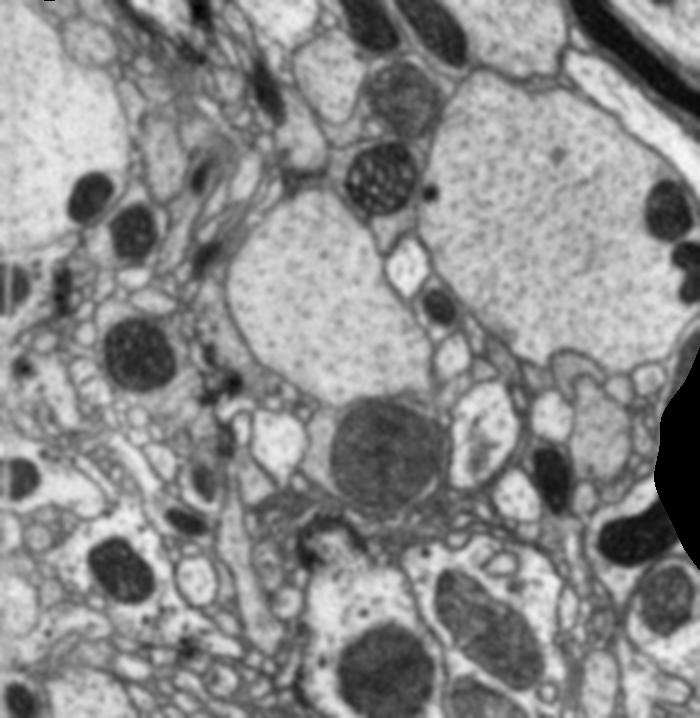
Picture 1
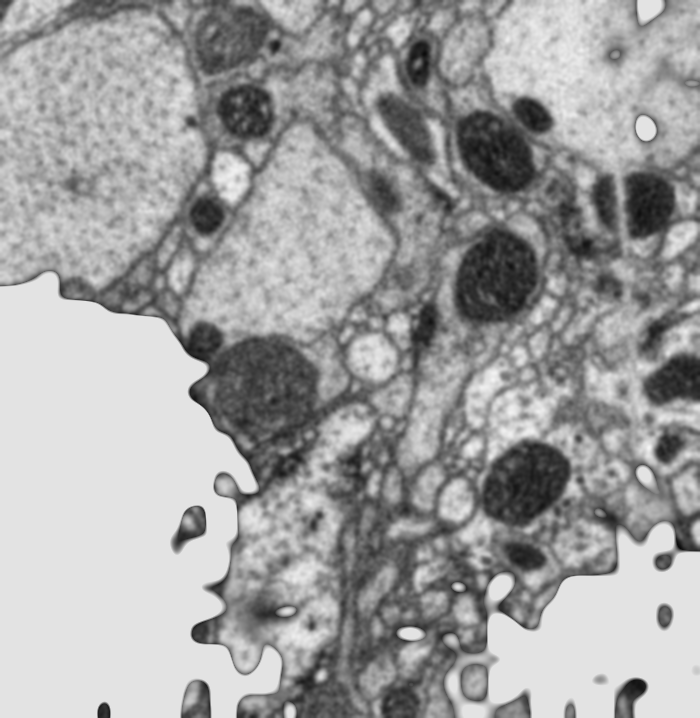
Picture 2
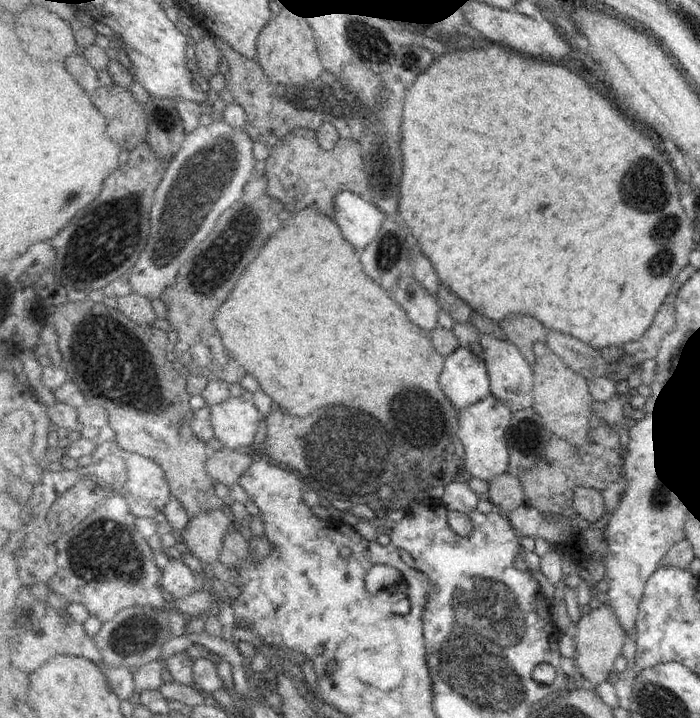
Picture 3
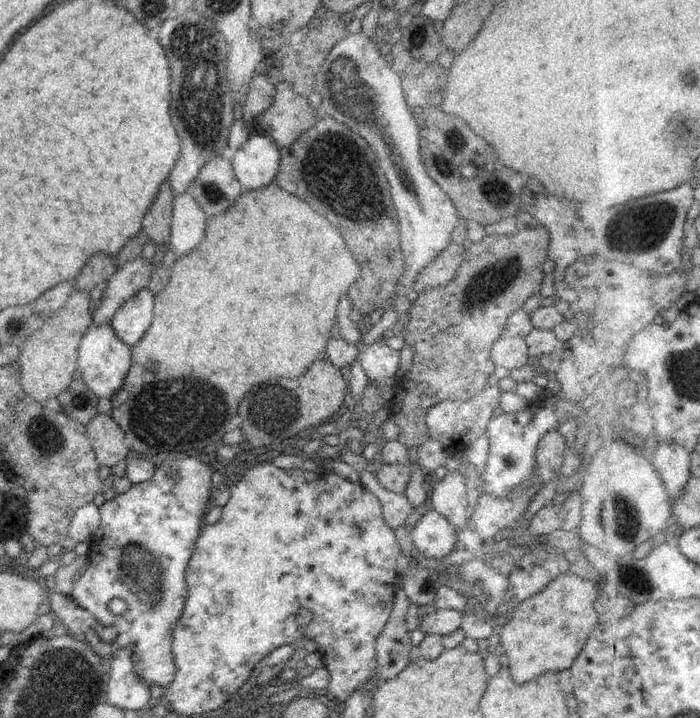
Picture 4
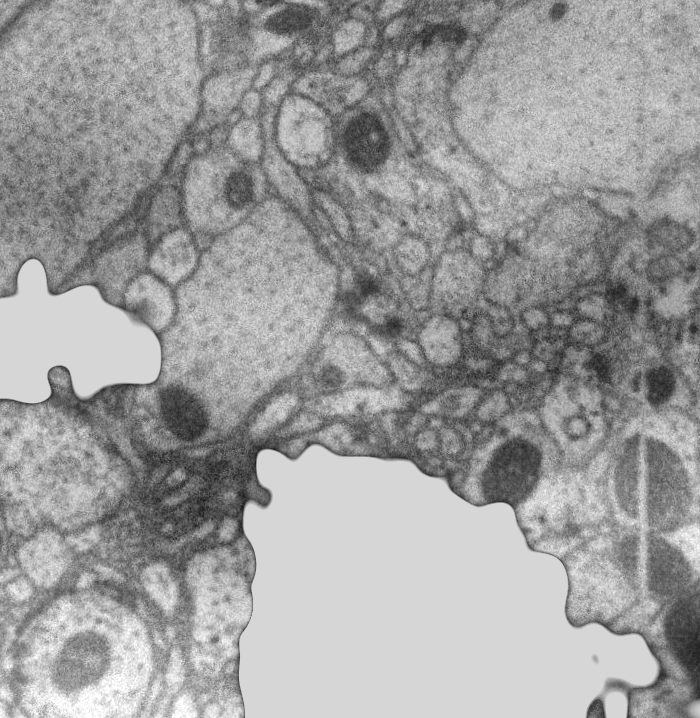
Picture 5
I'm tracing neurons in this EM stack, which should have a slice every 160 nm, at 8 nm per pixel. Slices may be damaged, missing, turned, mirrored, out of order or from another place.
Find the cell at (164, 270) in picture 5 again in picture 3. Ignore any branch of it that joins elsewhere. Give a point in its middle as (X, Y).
(464, 381)

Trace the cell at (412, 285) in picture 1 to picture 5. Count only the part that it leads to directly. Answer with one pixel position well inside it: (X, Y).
(306, 134)

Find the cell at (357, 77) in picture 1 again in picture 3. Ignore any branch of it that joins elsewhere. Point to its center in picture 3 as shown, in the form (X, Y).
(286, 50)

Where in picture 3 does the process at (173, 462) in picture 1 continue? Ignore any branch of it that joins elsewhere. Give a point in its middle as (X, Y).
(146, 492)

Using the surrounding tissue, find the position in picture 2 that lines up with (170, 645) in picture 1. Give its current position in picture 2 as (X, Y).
(475, 569)

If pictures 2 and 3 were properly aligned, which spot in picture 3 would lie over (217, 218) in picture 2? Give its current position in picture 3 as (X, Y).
(391, 277)

